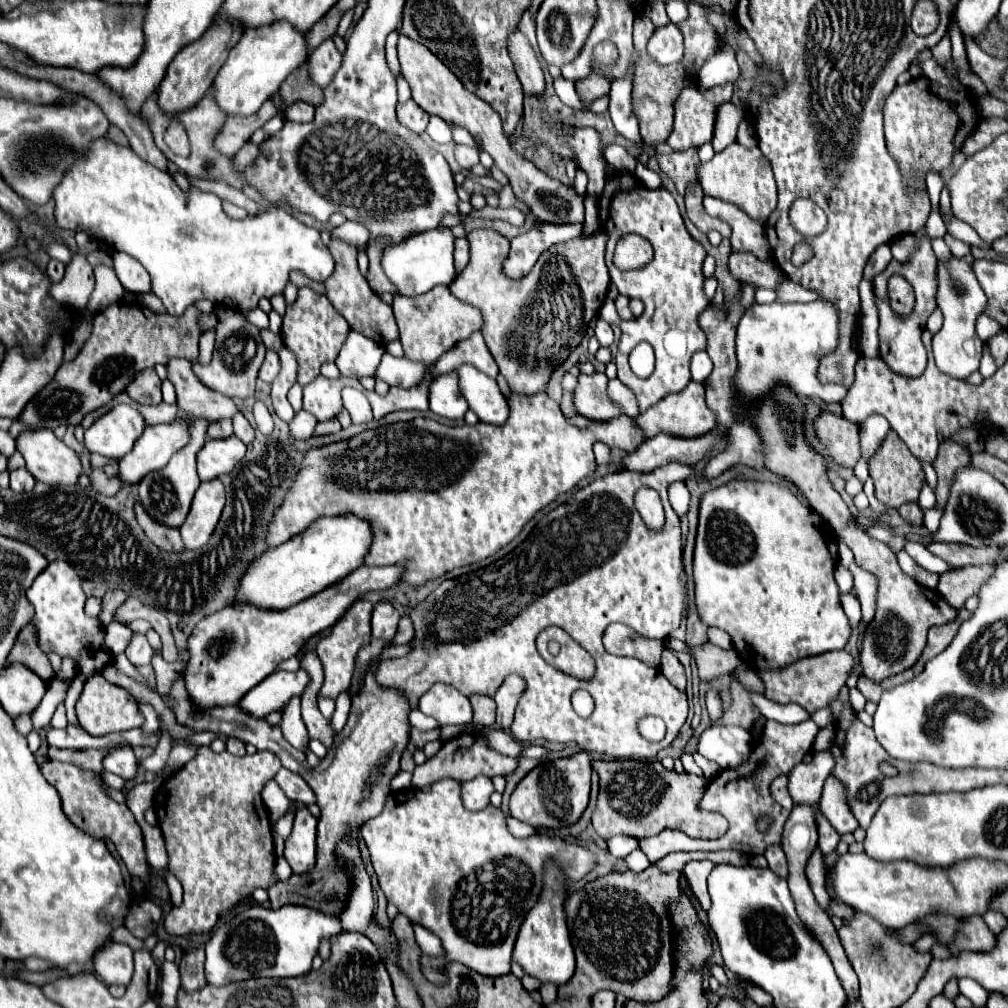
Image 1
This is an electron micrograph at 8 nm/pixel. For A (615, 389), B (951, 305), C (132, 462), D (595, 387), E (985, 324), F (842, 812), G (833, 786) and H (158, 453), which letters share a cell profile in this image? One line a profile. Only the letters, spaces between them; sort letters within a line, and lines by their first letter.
A
B
C H
D
E
F G

